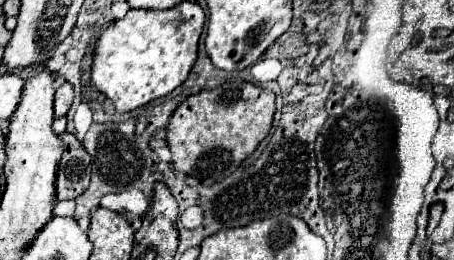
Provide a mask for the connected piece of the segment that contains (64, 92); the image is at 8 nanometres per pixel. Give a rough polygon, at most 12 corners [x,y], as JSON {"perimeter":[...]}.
{"perimeter":[[59,83],[55,117],[65,117],[73,103],[73,87]]}

